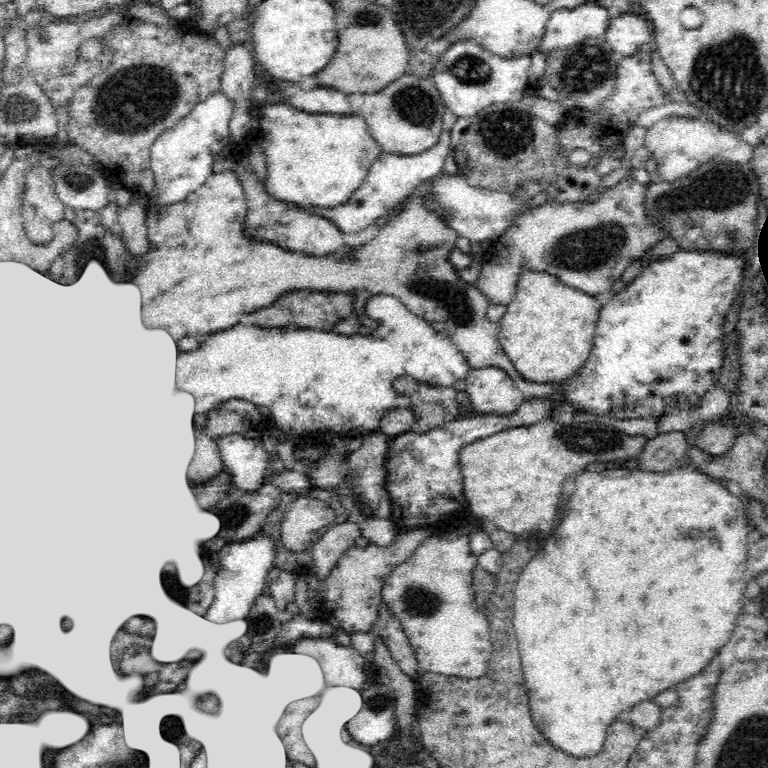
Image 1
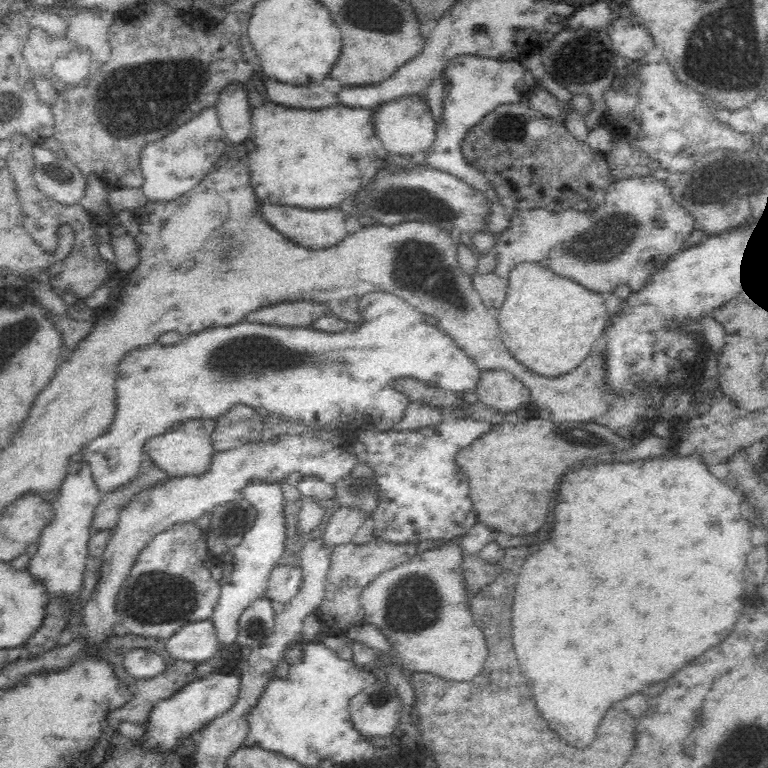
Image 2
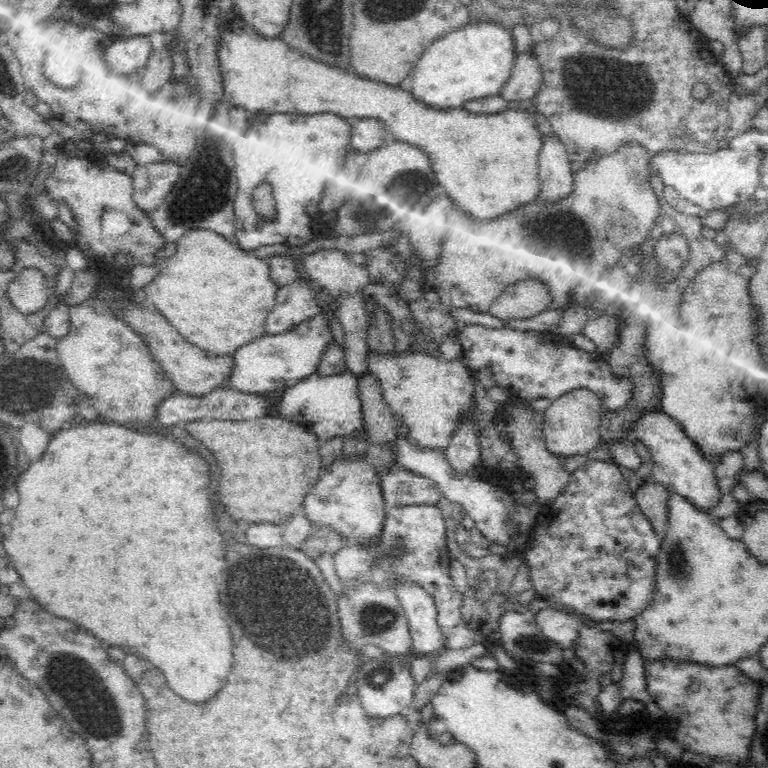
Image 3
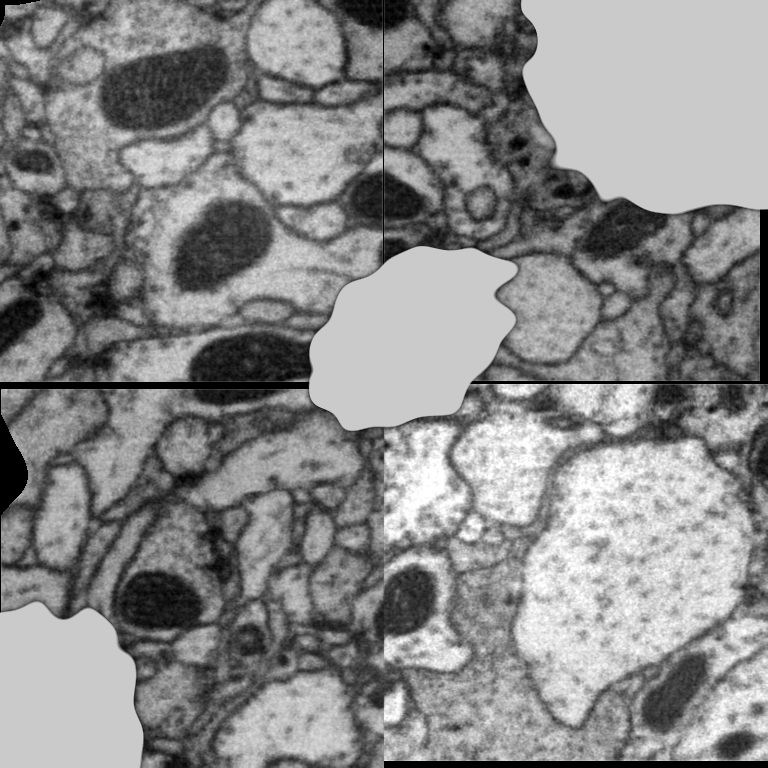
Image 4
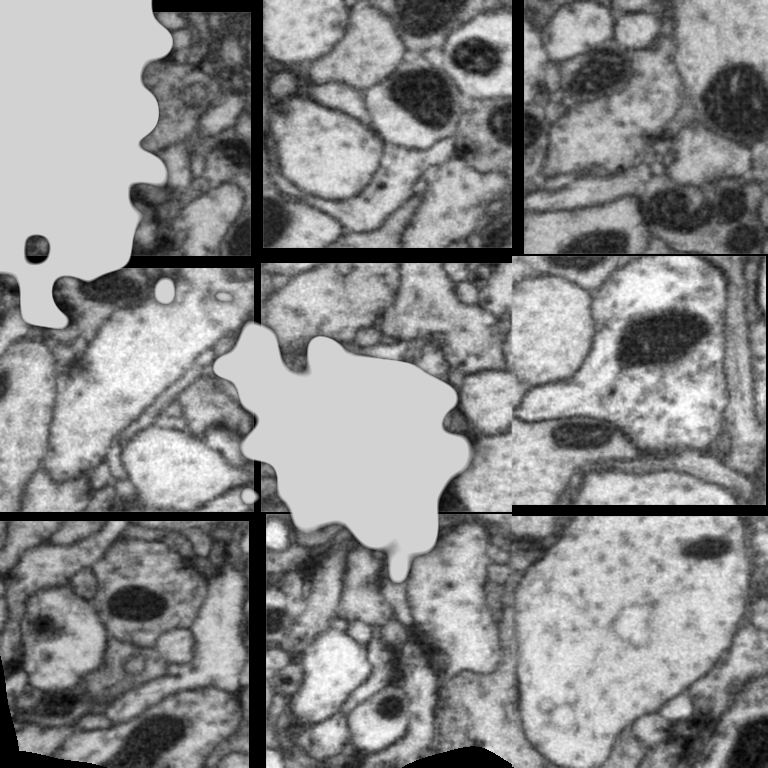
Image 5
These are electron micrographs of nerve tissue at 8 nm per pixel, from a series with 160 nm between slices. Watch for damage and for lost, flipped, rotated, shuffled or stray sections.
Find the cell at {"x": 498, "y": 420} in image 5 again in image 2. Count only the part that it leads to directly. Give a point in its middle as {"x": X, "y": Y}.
{"x": 499, "y": 390}

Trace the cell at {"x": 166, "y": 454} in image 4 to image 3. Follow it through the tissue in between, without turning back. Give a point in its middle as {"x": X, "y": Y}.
{"x": 570, "y": 427}

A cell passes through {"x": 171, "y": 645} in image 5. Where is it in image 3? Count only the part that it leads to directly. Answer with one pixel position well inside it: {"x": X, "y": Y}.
{"x": 562, "y": 629}

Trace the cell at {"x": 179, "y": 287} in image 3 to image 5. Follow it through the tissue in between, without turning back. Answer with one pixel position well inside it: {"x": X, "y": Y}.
{"x": 547, "y": 331}

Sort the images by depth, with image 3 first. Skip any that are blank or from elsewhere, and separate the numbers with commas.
3, 4, 2, 1, 5

